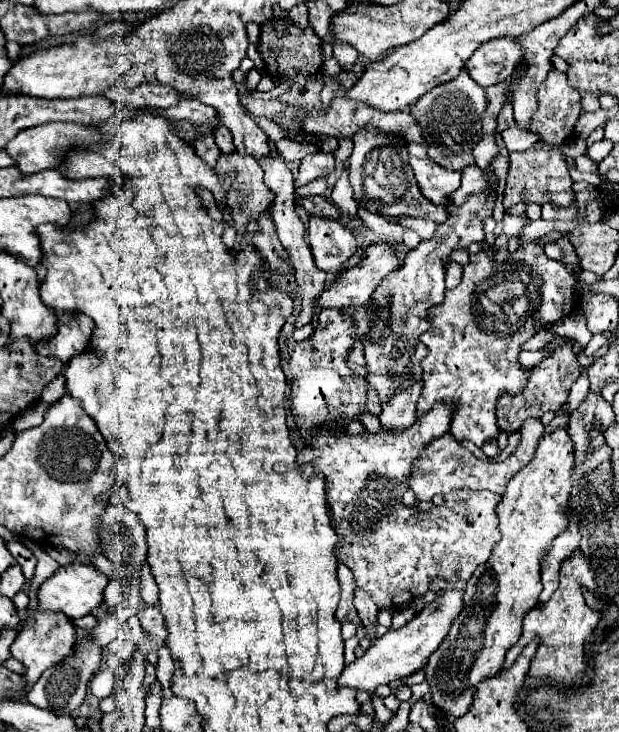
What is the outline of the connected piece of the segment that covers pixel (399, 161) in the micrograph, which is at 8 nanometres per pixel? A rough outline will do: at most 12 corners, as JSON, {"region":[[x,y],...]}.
{"region":[[398,133],[354,137],[350,183],[368,211],[446,223]]}

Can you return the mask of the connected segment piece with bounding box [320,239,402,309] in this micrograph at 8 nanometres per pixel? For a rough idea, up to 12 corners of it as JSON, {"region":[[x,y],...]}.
{"region":[[378,239],[362,265],[322,295],[320,307],[360,307],[396,269],[392,243]]}

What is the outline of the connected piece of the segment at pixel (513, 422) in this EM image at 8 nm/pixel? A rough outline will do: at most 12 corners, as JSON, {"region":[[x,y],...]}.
{"region":[[572,343],[532,369],[520,397],[500,397],[498,429],[516,433],[566,403],[580,377]]}

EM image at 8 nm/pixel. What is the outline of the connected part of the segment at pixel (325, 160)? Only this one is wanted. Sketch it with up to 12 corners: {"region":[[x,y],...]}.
{"region":[[332,153],[302,159],[296,187],[328,177],[336,167]]}

